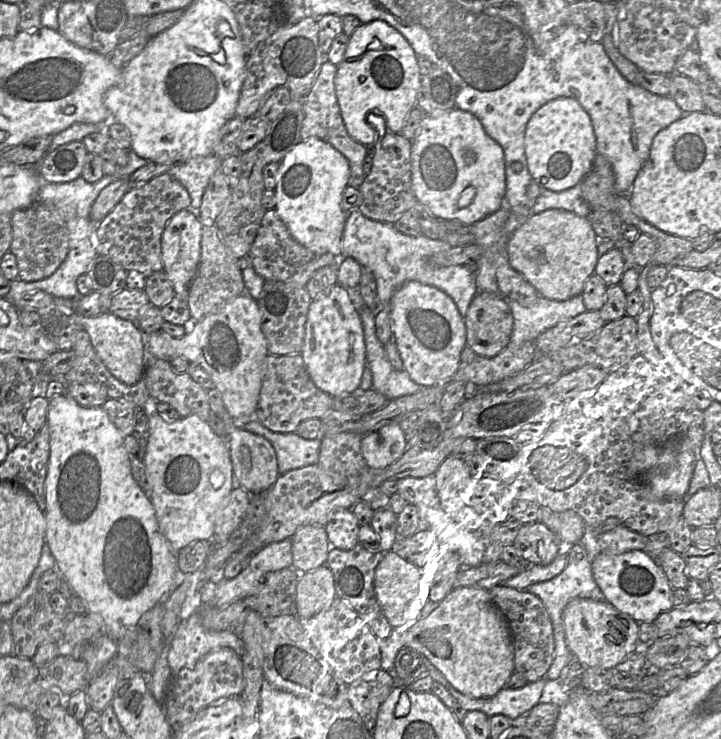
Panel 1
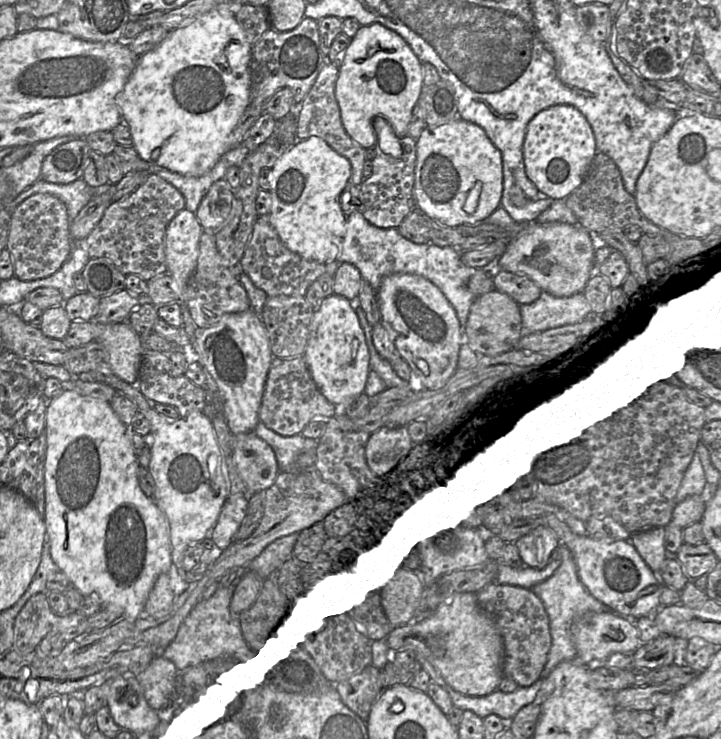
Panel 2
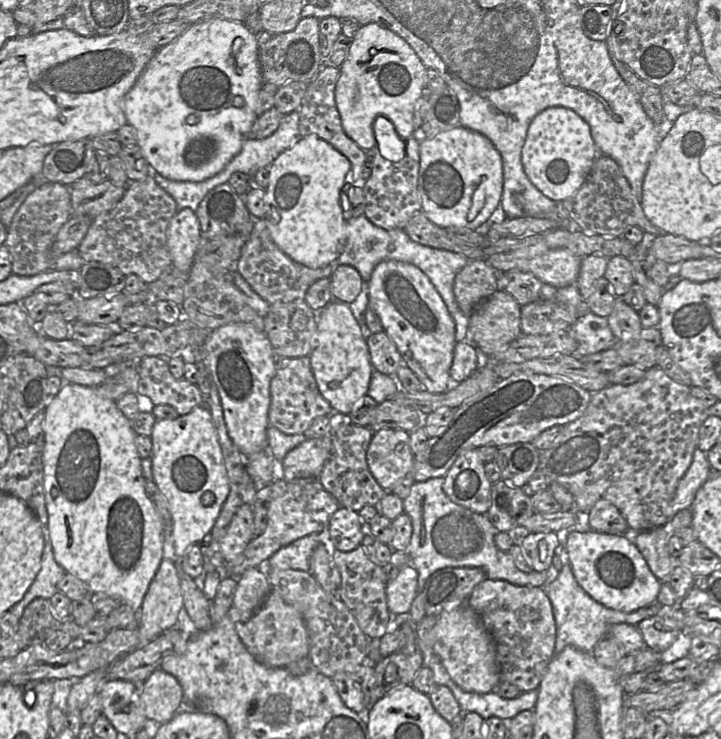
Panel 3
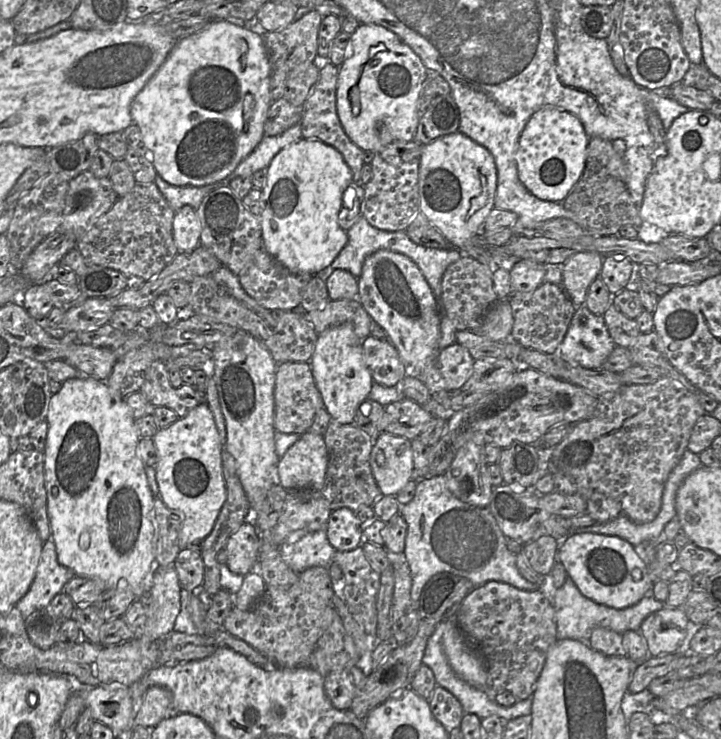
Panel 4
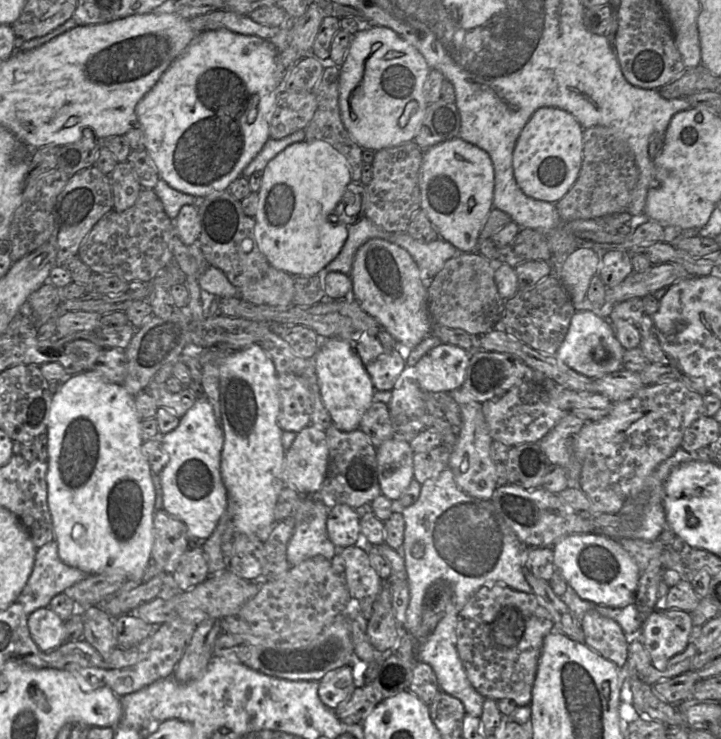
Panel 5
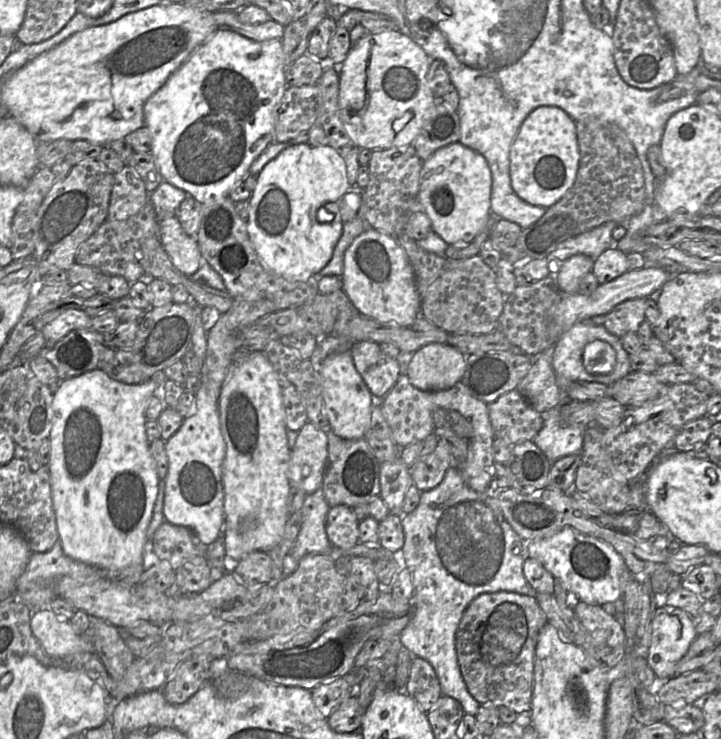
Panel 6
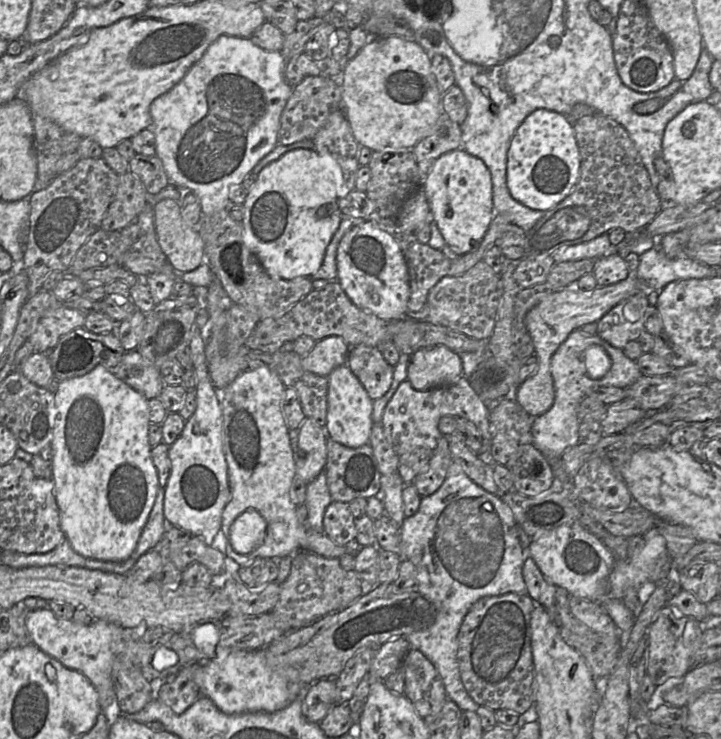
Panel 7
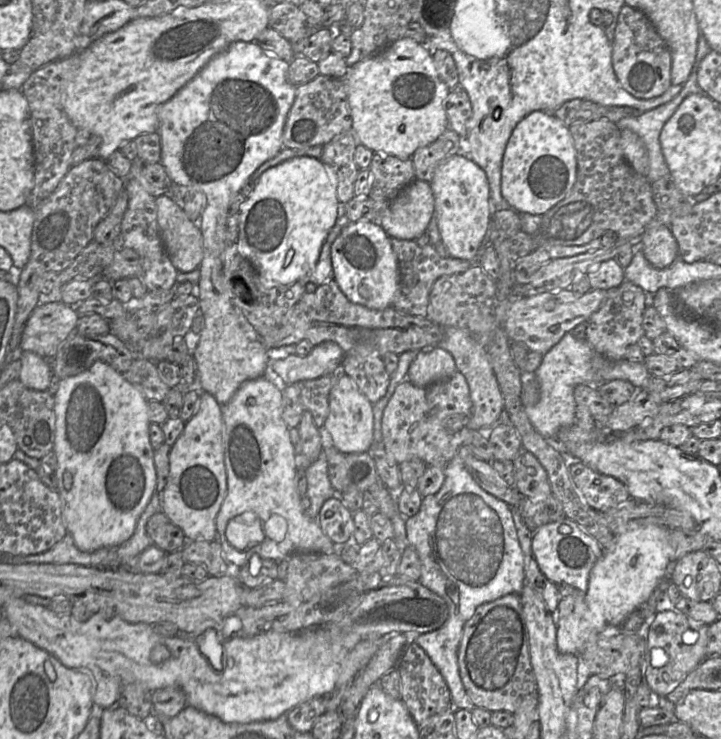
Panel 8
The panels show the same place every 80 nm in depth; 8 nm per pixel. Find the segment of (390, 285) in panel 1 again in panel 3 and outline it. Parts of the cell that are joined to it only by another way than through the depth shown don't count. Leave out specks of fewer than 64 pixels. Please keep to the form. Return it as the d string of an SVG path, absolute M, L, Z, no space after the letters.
M364 215L345 221L345 235L345 248L334 262L334 266L338 264L353 266L360 273L363 281L367 283L376 265L382 261L397 260L415 265L430 279L446 304L455 323L456 342L468 340L469 317L458 306L453 292L453 285L457 273L470 259L454 251L438 249L415 242L404 229L384 229L376 226Z

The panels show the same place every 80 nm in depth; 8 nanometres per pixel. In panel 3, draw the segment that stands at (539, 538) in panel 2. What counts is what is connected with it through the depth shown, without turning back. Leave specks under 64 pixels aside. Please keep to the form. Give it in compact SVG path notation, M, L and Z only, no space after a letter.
M556 532L530 533L516 541L534 571L542 572L552 565L555 549L560 546Z

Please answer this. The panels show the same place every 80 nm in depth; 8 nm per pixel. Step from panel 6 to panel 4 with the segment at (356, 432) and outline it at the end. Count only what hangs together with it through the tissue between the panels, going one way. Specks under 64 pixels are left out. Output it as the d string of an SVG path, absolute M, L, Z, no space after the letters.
M350 322L332 326L318 334L310 360L312 375L323 405L332 419L341 424L352 424L356 409L369 398L373 378L365 359L362 341Z

